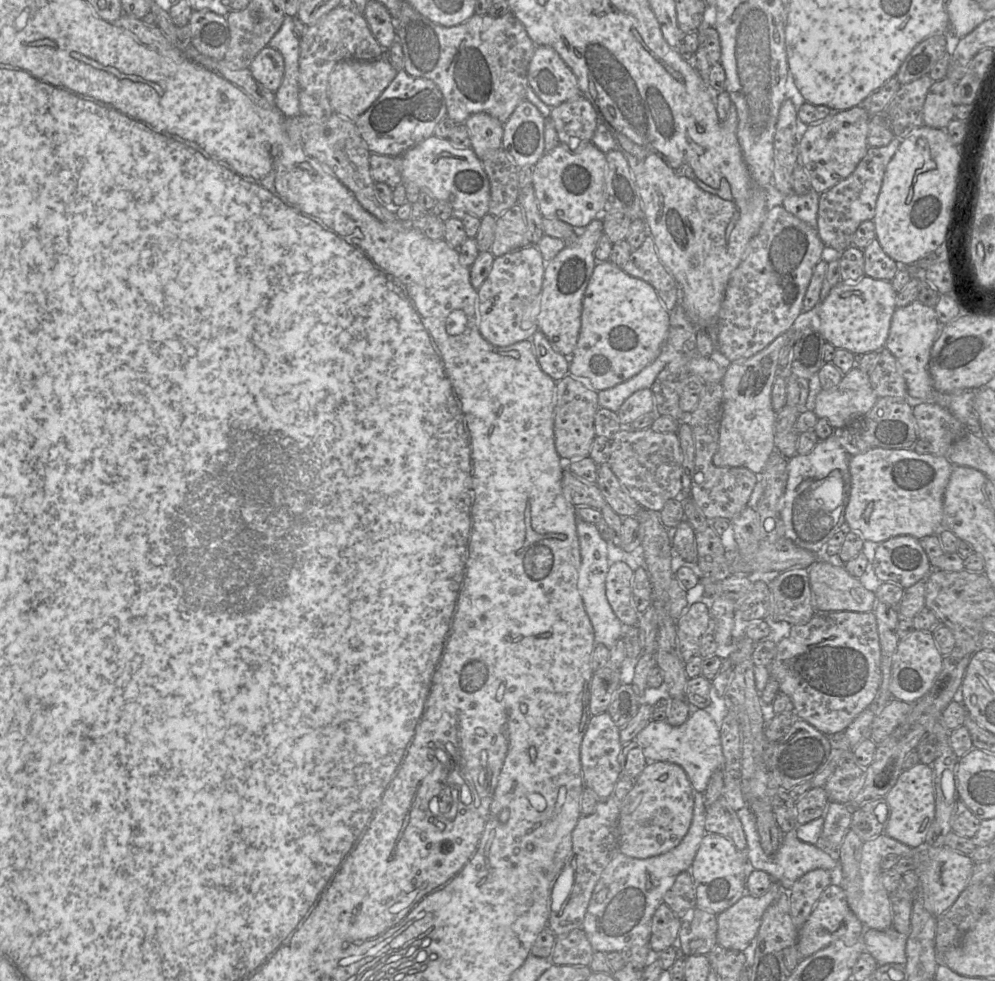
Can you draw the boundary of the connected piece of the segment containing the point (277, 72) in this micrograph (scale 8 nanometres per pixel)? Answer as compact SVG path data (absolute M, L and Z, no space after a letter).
M266 46L254 58L249 69L257 82L275 93L284 76L284 58L277 49Z

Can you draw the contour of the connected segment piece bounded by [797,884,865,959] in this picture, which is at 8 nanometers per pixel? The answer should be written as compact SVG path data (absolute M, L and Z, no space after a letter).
M830 884L821 894L809 918L798 930L798 952L801 959L830 946L836 941L842 941L846 946L852 946L862 941L865 926L848 906L846 893L841 885Z

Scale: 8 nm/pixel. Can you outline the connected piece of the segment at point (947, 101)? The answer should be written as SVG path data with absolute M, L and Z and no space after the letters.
M946 77L934 81L923 107L924 125L936 129L946 129L950 121L955 119L956 106L958 105L954 105L953 82Z

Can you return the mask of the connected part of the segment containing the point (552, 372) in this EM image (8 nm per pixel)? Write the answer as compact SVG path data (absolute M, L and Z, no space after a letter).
M537 330L530 339L541 370L552 380L559 381L569 375L569 357L556 351L543 332Z

